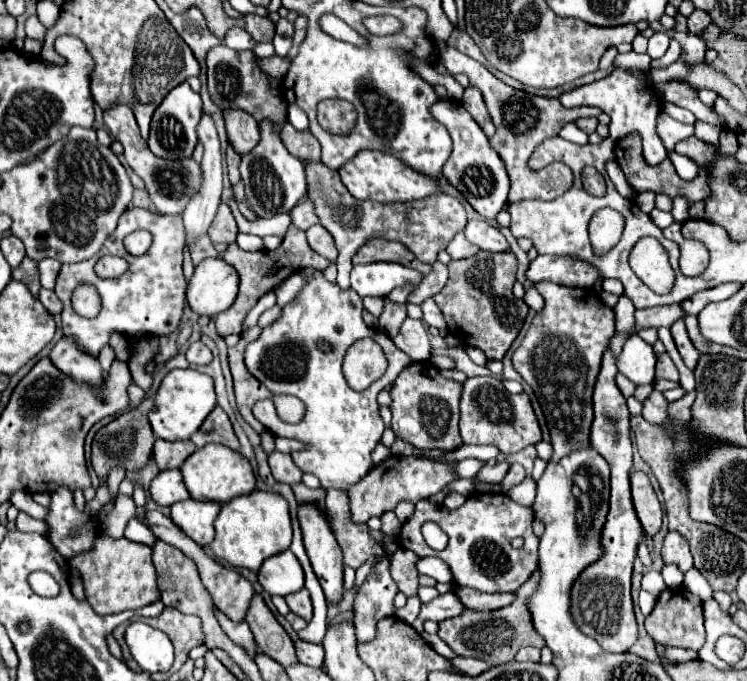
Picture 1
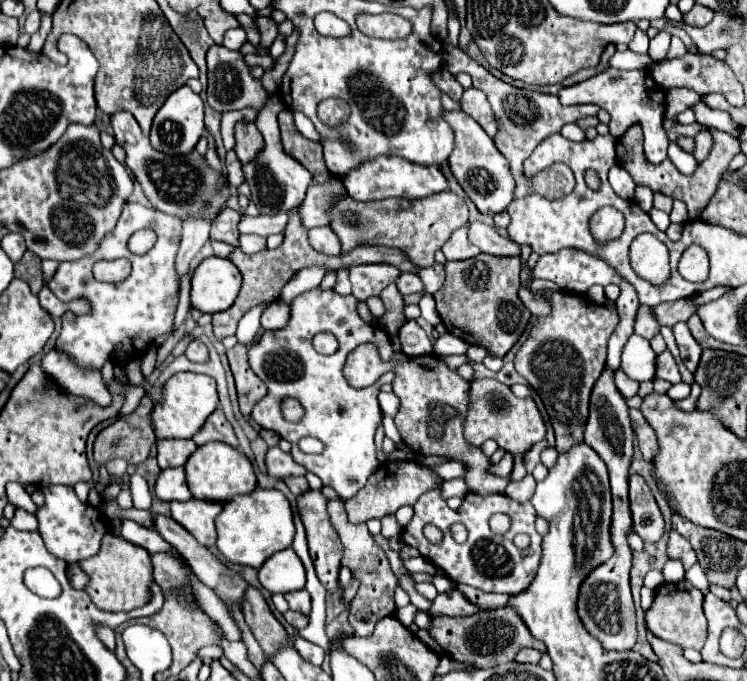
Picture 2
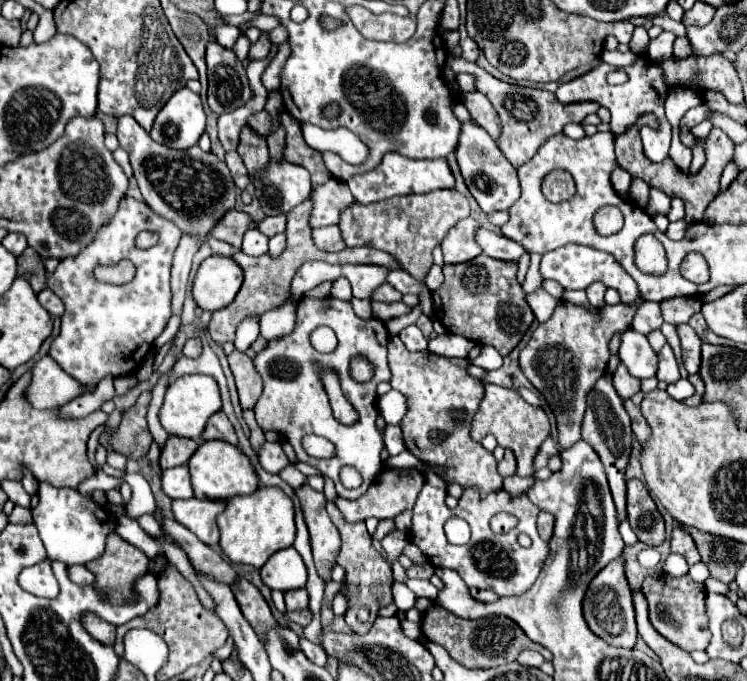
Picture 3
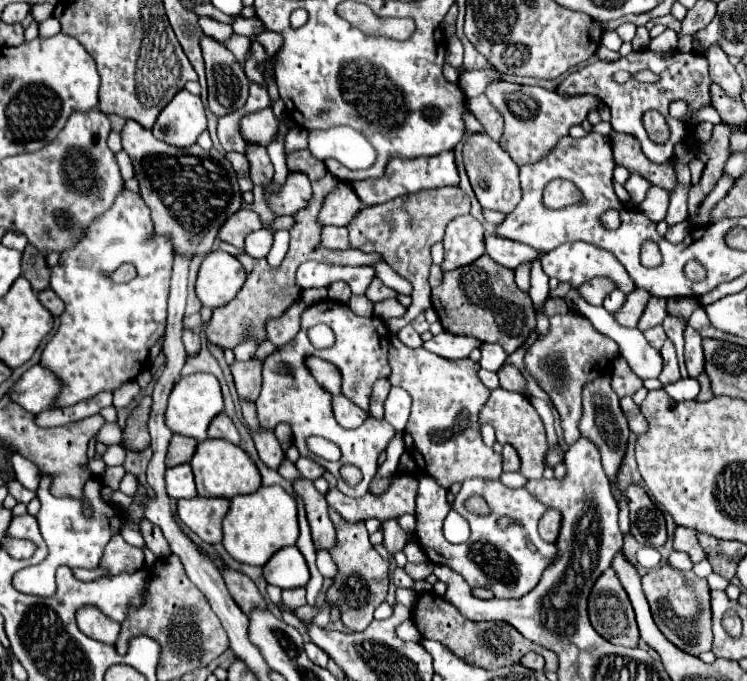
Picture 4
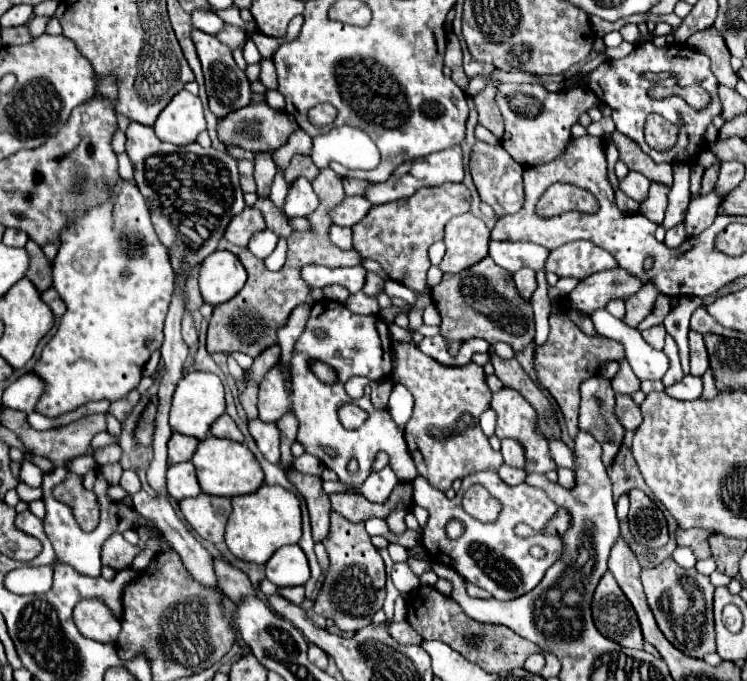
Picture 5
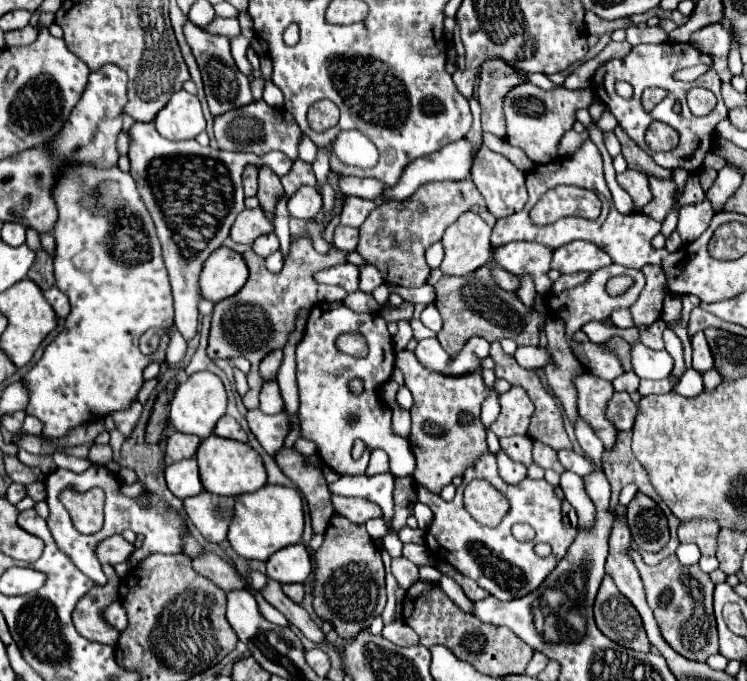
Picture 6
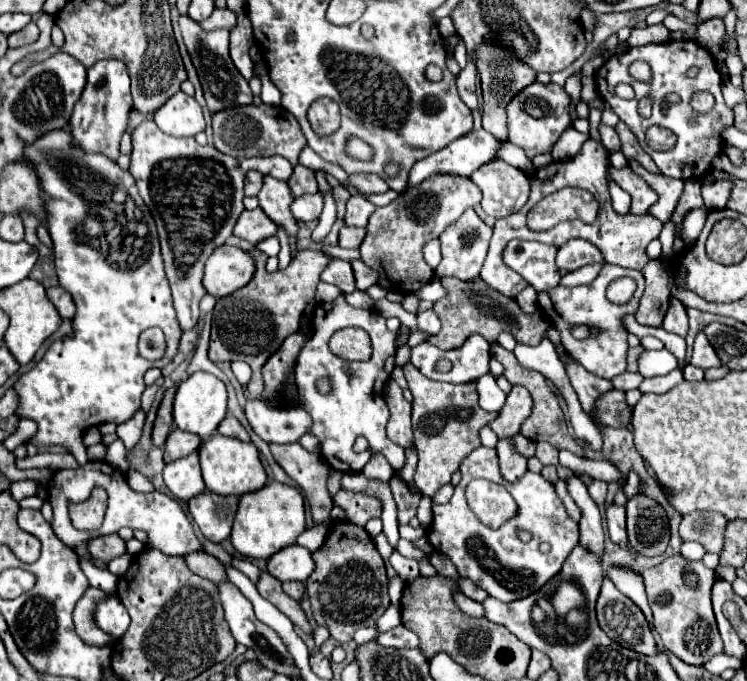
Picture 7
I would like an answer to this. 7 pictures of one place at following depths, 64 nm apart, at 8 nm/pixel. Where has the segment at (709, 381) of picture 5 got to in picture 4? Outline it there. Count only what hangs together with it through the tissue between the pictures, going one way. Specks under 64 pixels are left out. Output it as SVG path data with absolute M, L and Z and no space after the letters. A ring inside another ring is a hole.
M702 372L696 380L700 382L700 394L698 394L694 400L696 400L696 402L706 402L706 400L710 400L710 398L712 398L712 392L710 392L710 380L708 380L708 376Z

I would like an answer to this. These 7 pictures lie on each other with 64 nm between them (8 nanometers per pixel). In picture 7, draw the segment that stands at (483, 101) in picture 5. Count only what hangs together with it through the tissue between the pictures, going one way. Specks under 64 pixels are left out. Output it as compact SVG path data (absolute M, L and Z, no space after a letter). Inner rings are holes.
M484 44L484 48L480 48L480 56L478 56L478 72L482 78L482 96L484 96L482 128L486 132L490 132L496 140L506 140L508 138L506 104L508 104L508 100L512 100L512 96L516 92L520 92L522 88L532 84L536 80L536 74L526 64L520 64L520 60L516 60L506 48L486 48L486 46L488 44Z

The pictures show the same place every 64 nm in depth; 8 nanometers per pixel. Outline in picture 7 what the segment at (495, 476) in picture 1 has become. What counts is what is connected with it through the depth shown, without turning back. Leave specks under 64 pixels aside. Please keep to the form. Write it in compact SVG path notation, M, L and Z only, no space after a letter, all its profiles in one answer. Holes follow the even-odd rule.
M516 434L516 436L512 438L512 444L514 444L514 448L516 448L516 452L518 452L520 456L524 456L524 458L532 458L532 456L534 456L536 444L534 444L532 440L524 438L522 434Z

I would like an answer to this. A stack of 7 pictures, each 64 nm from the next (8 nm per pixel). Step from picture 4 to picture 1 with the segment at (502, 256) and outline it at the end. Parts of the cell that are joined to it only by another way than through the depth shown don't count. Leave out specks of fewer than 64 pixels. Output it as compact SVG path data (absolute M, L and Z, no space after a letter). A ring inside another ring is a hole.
M468 220L466 228L464 228L464 236L480 246L482 250L490 250L490 252L504 252L508 250L508 242L504 238L504 234L500 232L500 228L484 222L484 220Z

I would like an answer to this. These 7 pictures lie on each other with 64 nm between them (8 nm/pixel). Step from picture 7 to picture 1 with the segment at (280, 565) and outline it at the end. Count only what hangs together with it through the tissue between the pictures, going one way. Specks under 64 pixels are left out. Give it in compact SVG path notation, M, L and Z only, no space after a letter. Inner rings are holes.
M290 550L266 558L258 570L258 582L270 596L288 596L304 588L304 572Z

